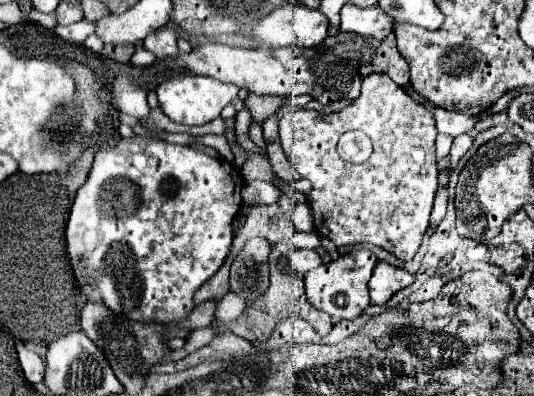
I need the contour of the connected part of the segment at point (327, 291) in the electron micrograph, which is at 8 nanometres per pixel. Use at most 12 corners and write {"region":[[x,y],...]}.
{"region":[[357,249],[305,275],[307,299],[333,319],[369,305],[377,263]]}

